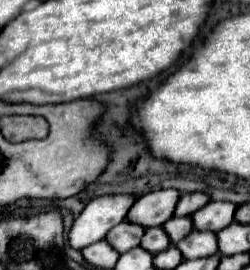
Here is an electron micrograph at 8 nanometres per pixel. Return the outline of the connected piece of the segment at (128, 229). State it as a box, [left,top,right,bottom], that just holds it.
[106,220,144,254]

